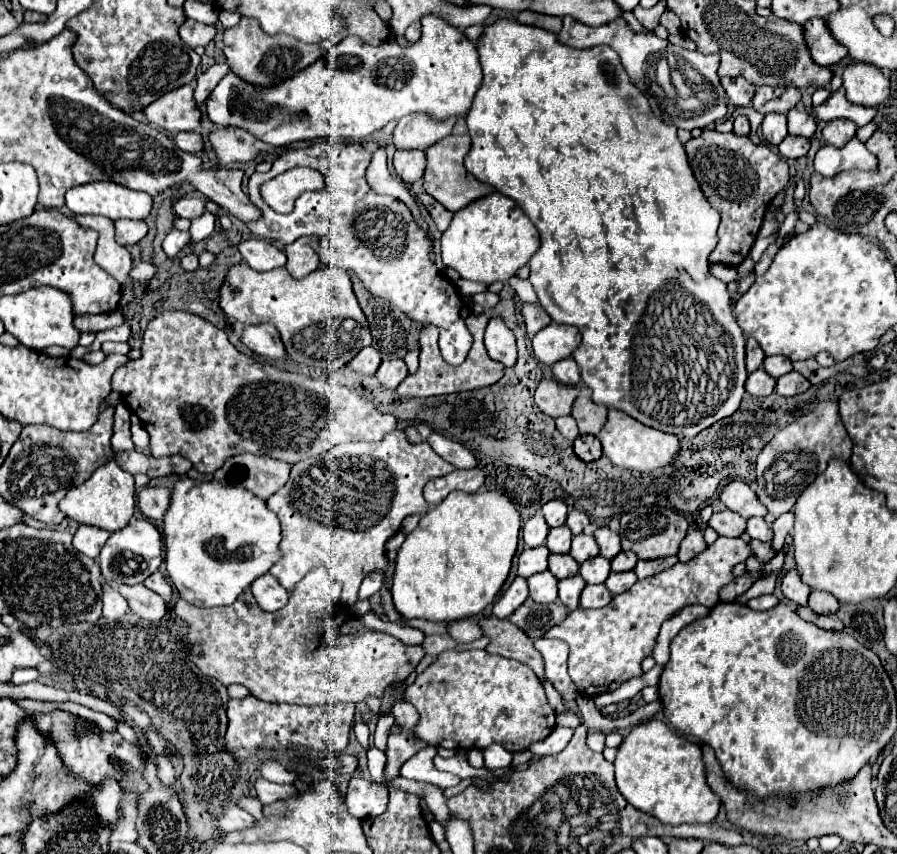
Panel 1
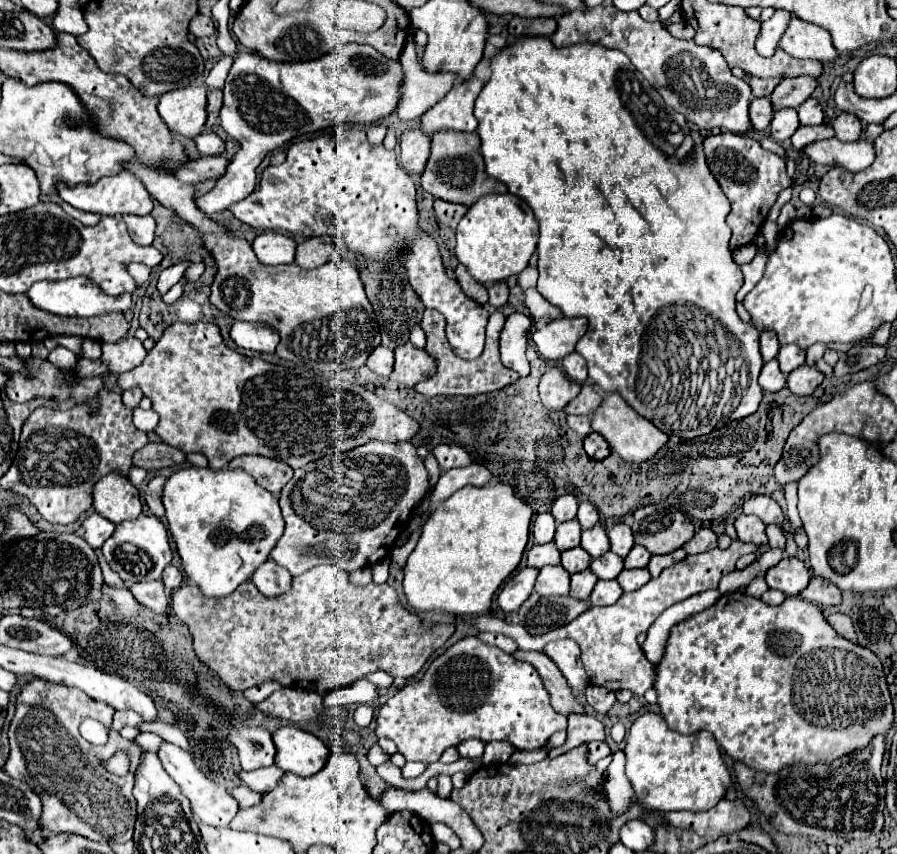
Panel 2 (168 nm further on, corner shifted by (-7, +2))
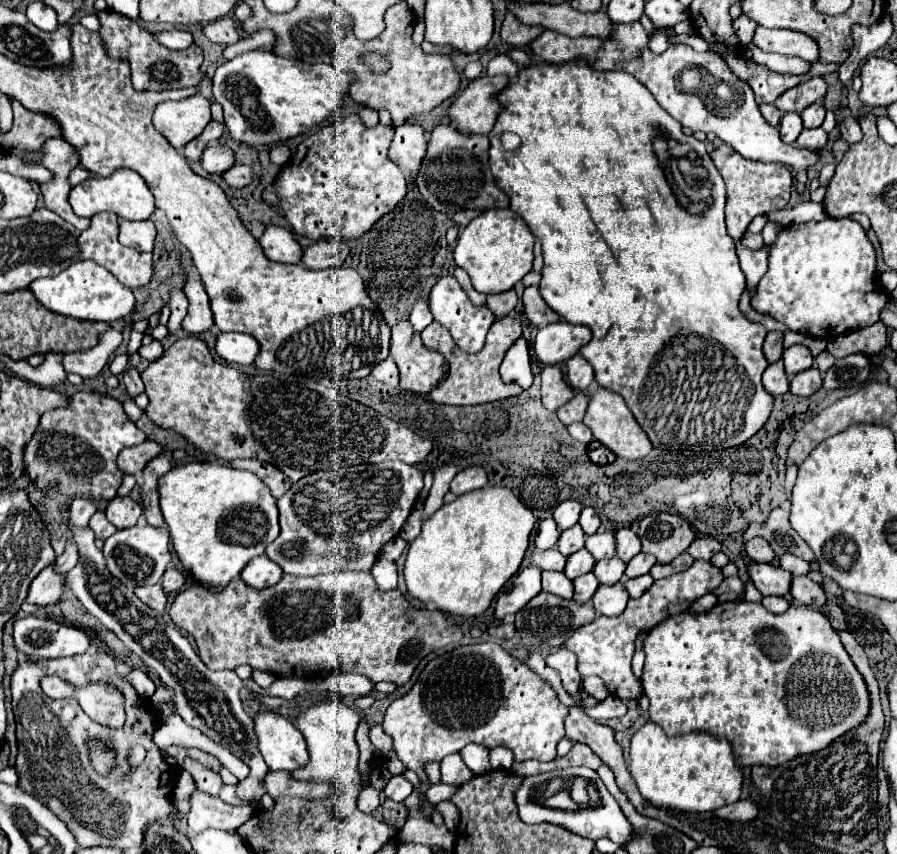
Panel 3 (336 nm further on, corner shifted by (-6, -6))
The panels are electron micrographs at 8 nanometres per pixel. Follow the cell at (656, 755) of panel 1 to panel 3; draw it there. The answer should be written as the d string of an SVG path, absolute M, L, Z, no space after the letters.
M646 722L630 742L630 774L650 804L680 812L712 812L740 798L742 772L734 762L732 746L726 738L706 732L690 732L668 738L664 730Z

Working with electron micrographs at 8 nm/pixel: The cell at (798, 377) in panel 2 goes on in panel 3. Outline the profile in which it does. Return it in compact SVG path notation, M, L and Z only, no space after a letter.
M814 366L804 372L798 372L790 380L790 392L796 396L812 396L820 388L822 388L822 376L820 376L820 370Z

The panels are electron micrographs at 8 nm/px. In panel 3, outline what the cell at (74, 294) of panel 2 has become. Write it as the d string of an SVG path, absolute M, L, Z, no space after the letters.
M84 260L72 264L62 274L54 278L40 278L30 284L34 298L44 304L48 310L58 312L62 316L72 316L78 320L100 320L114 322L126 318L134 308L134 296L128 288L124 288L108 270L94 264L92 260Z

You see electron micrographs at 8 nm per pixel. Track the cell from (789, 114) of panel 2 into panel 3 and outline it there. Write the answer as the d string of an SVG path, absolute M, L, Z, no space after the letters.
M784 114L782 116L782 122L778 126L780 130L780 138L782 142L786 144L794 144L798 134L802 132L802 120L800 120L800 114Z

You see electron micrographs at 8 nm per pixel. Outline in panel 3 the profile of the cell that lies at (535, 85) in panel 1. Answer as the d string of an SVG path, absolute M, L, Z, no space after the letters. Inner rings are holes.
M570 60L564 64L550 64L550 62L538 62L526 68L520 68L518 76L510 78L510 84L502 88L496 94L496 102L500 104L500 112L496 118L494 128L488 134L490 140L490 170L494 176L494 182L498 188L502 188L508 198L510 198L510 210L514 210L518 216L524 218L528 224L530 232L542 242L542 254L544 254L544 268L542 268L542 280L540 280L540 294L546 300L546 304L566 322L574 324L584 324L592 330L592 340L580 348L580 354L590 362L594 368L594 380L608 390L614 390L620 394L638 424L644 428L648 434L650 442L656 448L690 448L694 452L712 452L712 450L724 450L730 446L744 444L750 436L754 436L764 422L768 420L772 412L772 402L774 398L764 390L762 386L762 372L766 370L768 362L762 354L762 342L766 336L766 328L762 324L748 322L740 310L738 310L738 300L740 294L744 292L746 280L744 274L738 266L738 256L736 256L736 244L726 232L724 224L724 206L726 206L726 190L724 190L724 180L720 178L718 170L710 164L709 180L711 183L710 194L712 202L702 216L694 216L686 212L678 204L678 198L672 191L670 184L667 183L663 169L652 148L652 138L658 132L666 132L668 137L674 140L686 140L688 144L694 144L694 148L704 148L702 142L698 142L692 136L686 136L682 132L682 126L662 112L660 104L650 96L650 90L646 90L634 76L628 72L600 72L590 68L584 60ZM504 130L516 132L522 140L522 144L516 150L504 150L500 142L500 134Z

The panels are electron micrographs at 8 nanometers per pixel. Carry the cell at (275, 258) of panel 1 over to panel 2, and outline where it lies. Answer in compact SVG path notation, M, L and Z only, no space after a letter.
M263 232L253 240L253 250L261 264L291 264L295 260L293 238L279 232Z

